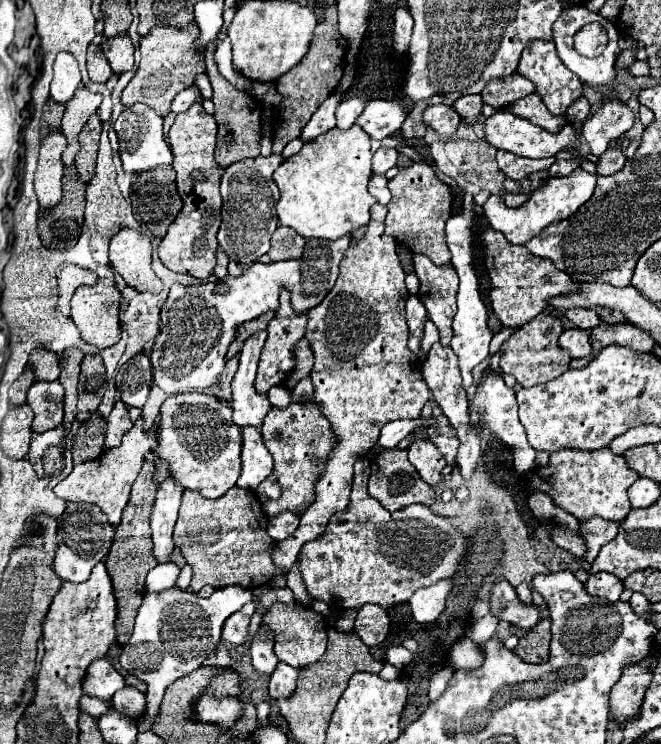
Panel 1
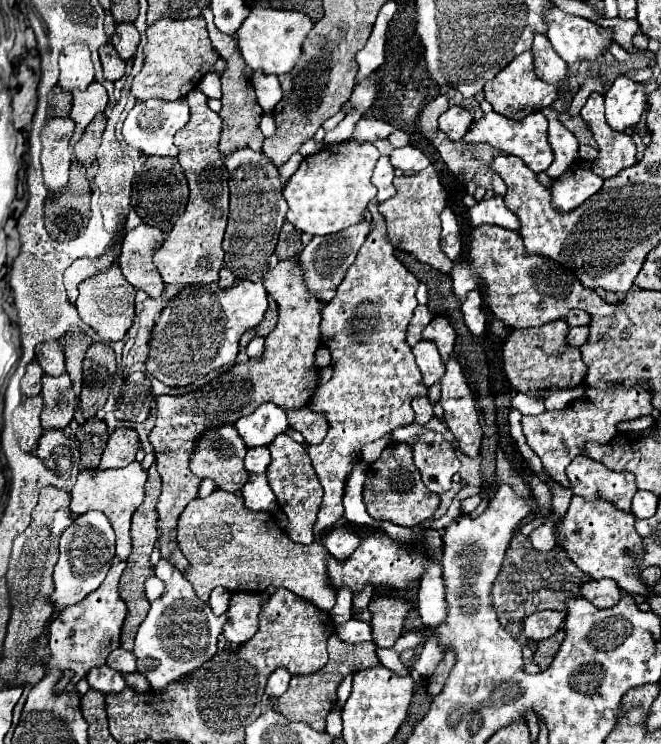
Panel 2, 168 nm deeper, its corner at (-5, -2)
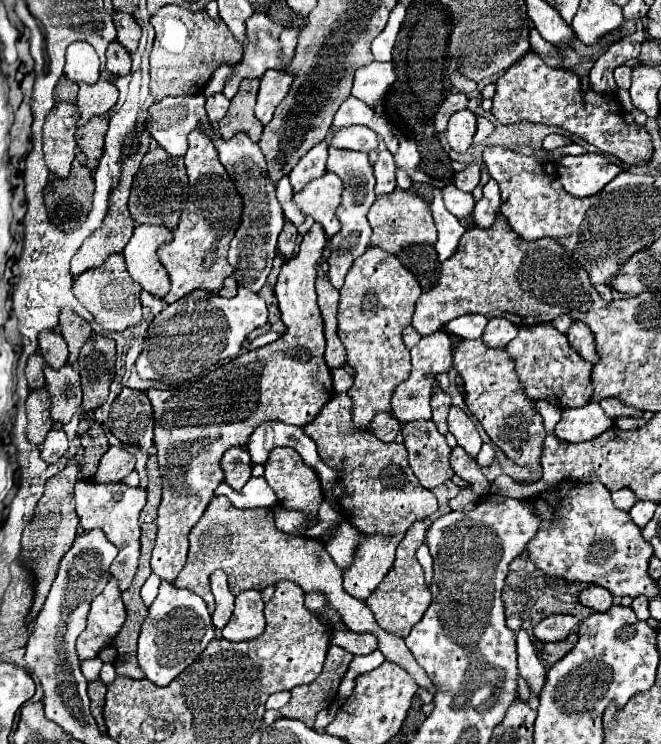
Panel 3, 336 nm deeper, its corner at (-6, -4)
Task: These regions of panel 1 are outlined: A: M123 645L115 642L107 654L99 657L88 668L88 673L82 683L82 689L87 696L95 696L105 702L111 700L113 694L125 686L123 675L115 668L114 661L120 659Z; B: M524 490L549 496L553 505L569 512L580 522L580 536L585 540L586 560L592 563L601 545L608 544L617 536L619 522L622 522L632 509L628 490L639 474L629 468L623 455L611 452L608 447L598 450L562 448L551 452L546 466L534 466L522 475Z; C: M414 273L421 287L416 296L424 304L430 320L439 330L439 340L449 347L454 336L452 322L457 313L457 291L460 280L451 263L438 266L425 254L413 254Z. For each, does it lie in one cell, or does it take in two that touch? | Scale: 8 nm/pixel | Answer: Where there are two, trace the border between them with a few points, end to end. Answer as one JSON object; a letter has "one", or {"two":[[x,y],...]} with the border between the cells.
{"A":"one","B":{"two":[[580,523],[593,516],[617,523]]},"C":"one"}

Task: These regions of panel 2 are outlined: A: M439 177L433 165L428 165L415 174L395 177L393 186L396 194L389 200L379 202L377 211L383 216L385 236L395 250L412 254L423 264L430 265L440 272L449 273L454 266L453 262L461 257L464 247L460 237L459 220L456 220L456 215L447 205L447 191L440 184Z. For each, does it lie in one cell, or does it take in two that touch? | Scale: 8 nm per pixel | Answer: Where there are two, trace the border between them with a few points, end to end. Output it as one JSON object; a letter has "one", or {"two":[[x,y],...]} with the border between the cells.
{"A":{"two":[[447,207],[439,214],[439,244],[441,251],[452,262]]}}

